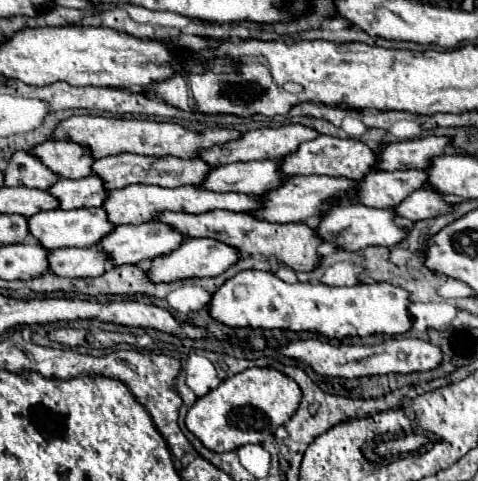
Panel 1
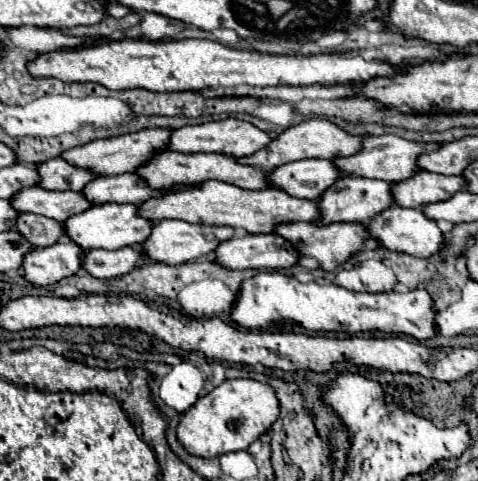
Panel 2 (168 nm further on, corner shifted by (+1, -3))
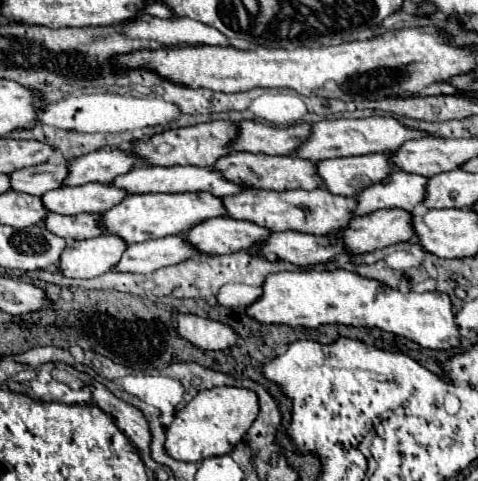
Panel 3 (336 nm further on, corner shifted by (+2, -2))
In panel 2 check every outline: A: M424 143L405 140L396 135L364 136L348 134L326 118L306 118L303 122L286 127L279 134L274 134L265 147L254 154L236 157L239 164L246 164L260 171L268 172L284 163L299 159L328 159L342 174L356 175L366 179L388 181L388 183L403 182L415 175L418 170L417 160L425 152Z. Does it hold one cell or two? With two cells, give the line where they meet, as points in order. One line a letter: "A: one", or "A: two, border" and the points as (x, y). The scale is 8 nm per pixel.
A: two, border (363, 137), (361, 139), (361, 147), (356, 153), (349, 156), (331, 157), (329, 159)

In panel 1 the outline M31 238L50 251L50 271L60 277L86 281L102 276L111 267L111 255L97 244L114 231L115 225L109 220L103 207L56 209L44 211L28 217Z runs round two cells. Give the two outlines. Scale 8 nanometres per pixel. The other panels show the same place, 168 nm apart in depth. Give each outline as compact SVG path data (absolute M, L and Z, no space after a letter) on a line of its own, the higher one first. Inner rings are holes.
M103 207L39 212L35 216L28 217L28 224L31 238L44 245L48 251L69 247L90 248L97 246L100 240L103 240L104 236L108 236L115 228Z
M97 246L60 248L50 251L50 271L60 277L86 281L102 276L111 267L111 255Z

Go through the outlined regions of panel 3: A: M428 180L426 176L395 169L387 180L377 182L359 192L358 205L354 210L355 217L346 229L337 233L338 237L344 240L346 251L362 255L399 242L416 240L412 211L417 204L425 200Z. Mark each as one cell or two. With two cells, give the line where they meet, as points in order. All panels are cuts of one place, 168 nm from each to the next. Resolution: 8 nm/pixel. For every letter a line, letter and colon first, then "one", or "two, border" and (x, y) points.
A: two, border (411, 213), (406, 209), (394, 207), (376, 209), (363, 215), (355, 215)

